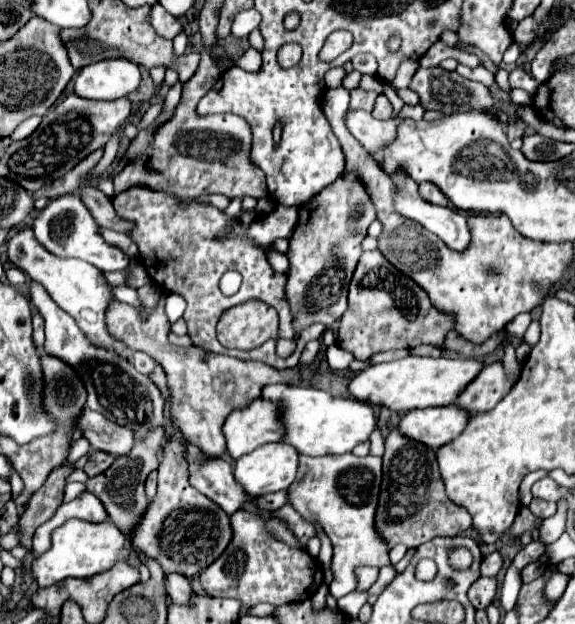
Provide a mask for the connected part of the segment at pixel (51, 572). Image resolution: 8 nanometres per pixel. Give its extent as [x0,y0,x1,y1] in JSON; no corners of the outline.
[32,518,130,588]

